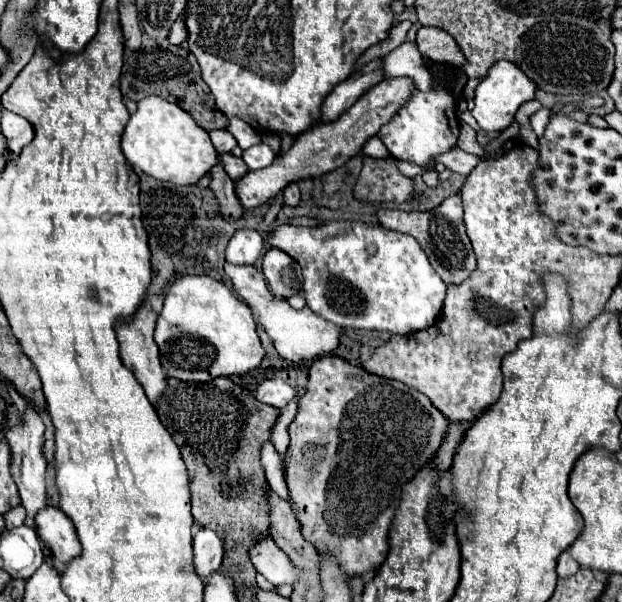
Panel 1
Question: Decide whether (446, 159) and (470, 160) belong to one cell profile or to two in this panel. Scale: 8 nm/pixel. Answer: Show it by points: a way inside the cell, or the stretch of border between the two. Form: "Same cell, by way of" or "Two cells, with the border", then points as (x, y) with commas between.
Same cell, by way of (451, 155)

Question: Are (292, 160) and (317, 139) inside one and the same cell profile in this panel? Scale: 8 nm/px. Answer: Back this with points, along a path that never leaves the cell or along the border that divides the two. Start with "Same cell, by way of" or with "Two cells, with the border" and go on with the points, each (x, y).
Same cell, by way of (308, 141)

